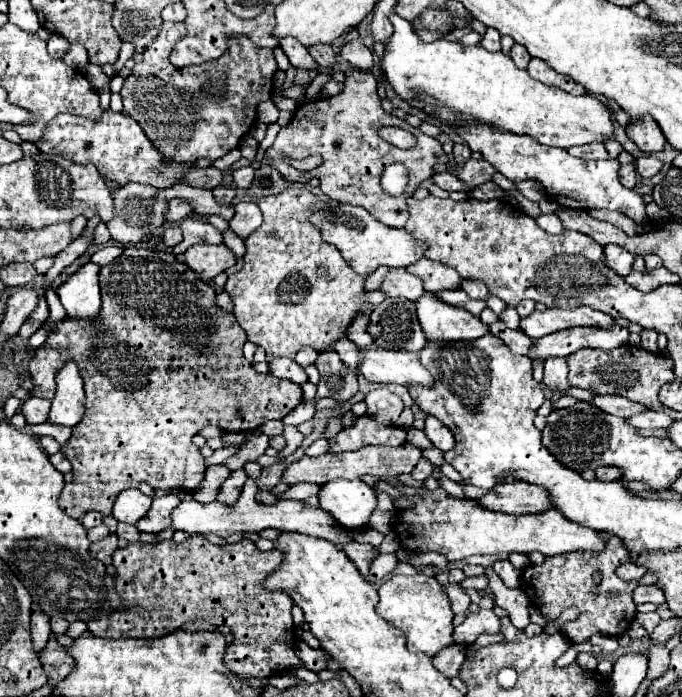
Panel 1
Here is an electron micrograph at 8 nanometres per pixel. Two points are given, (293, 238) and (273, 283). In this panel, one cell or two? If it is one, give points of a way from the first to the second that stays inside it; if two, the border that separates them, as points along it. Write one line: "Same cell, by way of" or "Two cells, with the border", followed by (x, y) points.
Same cell, by way of (288, 266)

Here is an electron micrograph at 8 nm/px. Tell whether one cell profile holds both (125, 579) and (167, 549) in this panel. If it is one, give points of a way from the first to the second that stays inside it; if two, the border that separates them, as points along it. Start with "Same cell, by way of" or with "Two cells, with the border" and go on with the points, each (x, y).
Same cell, by way of (130, 559)

